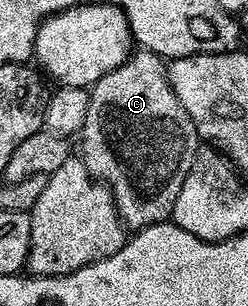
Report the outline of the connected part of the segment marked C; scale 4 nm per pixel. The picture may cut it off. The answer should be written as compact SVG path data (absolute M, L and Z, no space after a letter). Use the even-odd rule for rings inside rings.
M135 51L89 89L81 160L89 175L110 189L119 218L131 231L170 218L177 195L181 195L181 183L185 183L195 152L201 148L193 119L181 107L167 71L158 54Z

